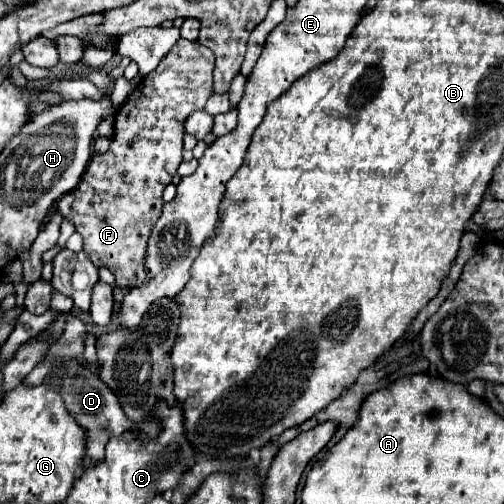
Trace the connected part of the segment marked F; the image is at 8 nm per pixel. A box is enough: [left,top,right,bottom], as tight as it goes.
[57,39,215,289]

